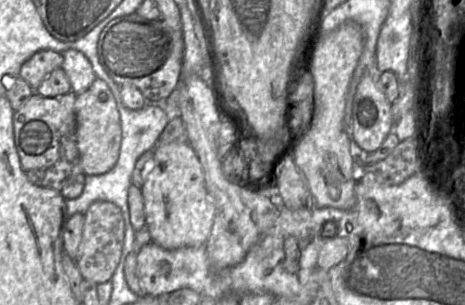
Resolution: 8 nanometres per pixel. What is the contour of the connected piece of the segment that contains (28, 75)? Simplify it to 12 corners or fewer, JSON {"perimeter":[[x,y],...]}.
{"perimeter":[[53,50],[34,53],[19,76],[35,90],[63,56]]}

